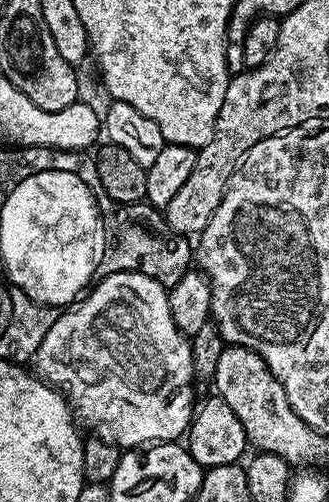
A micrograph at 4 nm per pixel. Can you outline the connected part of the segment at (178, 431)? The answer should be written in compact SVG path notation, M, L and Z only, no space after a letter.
M114 271L107 274L105 280L82 301L78 307L62 310L61 316L47 329L47 337L39 345L39 349L33 354L31 360L32 370L37 378L47 383L59 385L59 390L73 408L73 414L82 424L89 427L102 427L112 442L125 449L137 449L142 445L152 445L156 442L167 443L177 441L188 432L189 425L195 414L195 399L193 403L193 345L190 336L184 335L175 325L175 317L171 317L171 305L169 304L169 293L167 288L159 281L147 277L137 271Z

